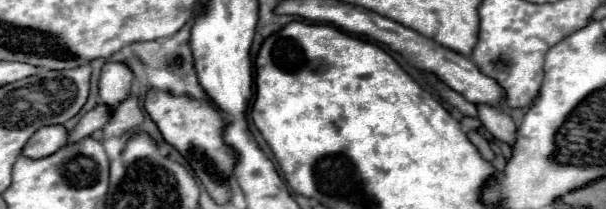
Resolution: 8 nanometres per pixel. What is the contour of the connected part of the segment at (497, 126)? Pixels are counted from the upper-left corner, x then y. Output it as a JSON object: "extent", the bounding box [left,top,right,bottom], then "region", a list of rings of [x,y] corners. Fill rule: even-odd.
{"extent":[477,106,517,146],"region":[[[477,106],[479,108],[479,120],[481,124],[501,142],[513,146],[515,144],[515,134],[517,126],[511,120],[511,116],[503,110],[497,110],[493,106]]]}

